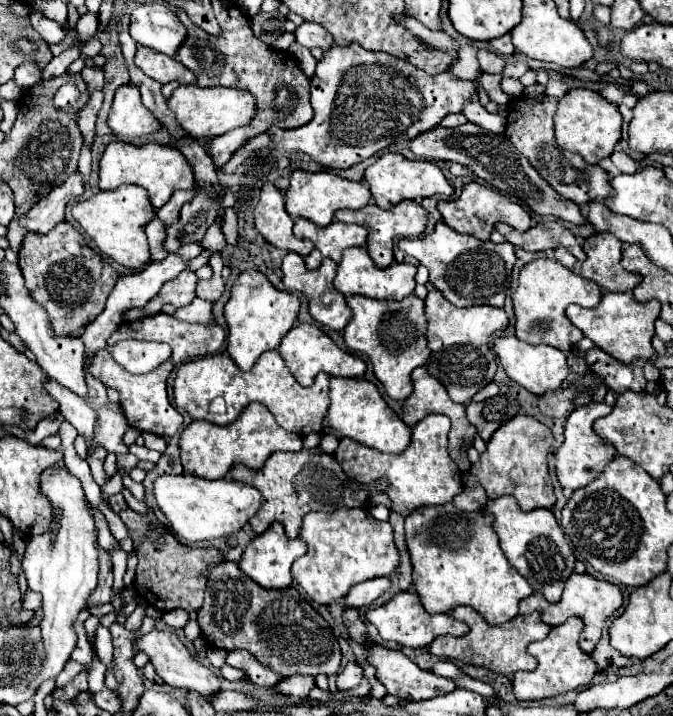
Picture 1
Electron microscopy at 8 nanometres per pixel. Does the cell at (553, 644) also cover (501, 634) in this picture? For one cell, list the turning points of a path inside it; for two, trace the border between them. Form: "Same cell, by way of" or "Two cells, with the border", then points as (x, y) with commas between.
Two cells, with the border (510, 677), (518, 671), (530, 672), (536, 669), (537, 659), (527, 652), (528, 645), (535, 640), (545, 639), (548, 633), (550, 633), (551, 626)

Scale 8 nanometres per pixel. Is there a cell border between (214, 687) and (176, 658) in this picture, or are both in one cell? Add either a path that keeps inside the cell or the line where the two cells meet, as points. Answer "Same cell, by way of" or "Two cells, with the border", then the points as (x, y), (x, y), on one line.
Same cell, by way of (194, 678)

